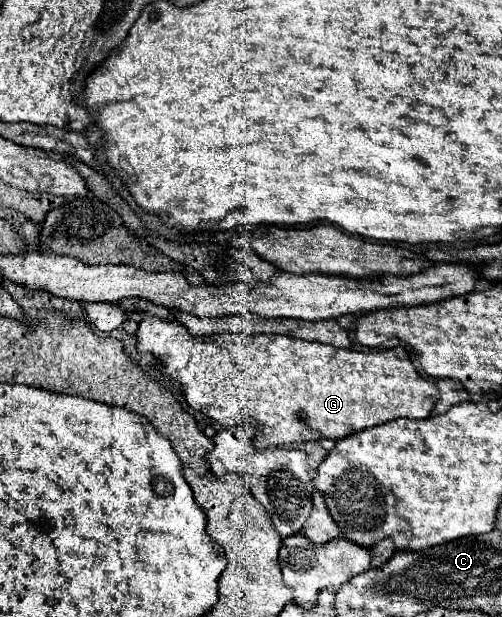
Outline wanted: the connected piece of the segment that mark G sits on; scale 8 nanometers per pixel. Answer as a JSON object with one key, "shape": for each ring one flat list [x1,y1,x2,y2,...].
{"shape":[[145,317,139,323,137,329,137,353,141,355,153,355,159,365,161,365,161,373,167,375,173,381,173,375,193,375,193,379,185,379,185,389,187,391,209,391,209,405,205,409,209,409,209,413,205,411,205,415,209,415,211,419,219,421,223,425,223,429,231,429,237,425,245,425,251,423,257,431,257,445,254,445,255,435,249,436,253,446,257,449,265,449,265,447,279,447,279,445,289,445,289,443,297,443,297,441,321,441,321,439,341,439,347,437,351,433,363,431,367,427,375,427,375,425,383,425,389,423,391,419,399,419,399,417,409,417,409,419,427,419,429,413,433,411,433,405,437,401,437,387,433,381,423,379,411,359,409,353,405,351,405,347,393,347,387,351,377,352,359,352,353,349,337,348,331,345,323,345,323,343,311,343,311,341,303,341,303,339,291,339,287,335,269,334,269,333,253,333,253,335,245,335,245,333,215,333,211,337,193,337,187,333,187,329,177,323,177,321,169,321,169,319,157,319,157,317]]}

